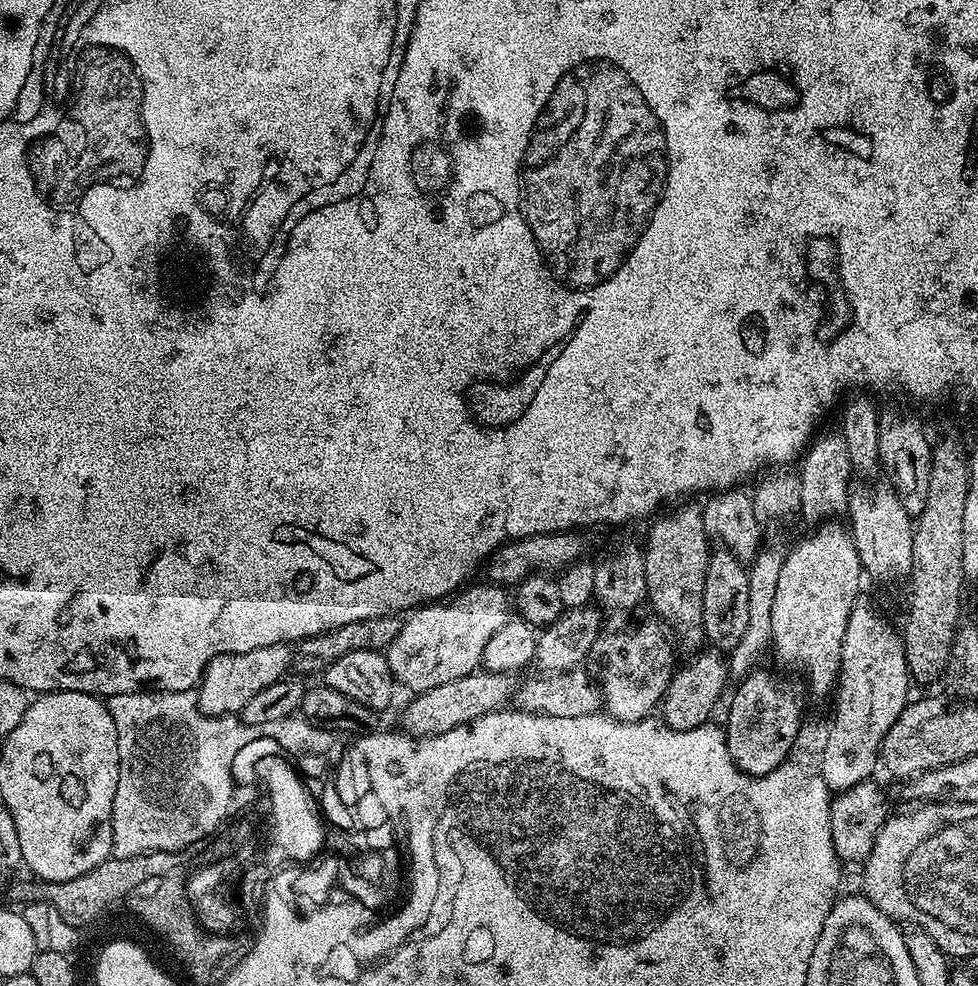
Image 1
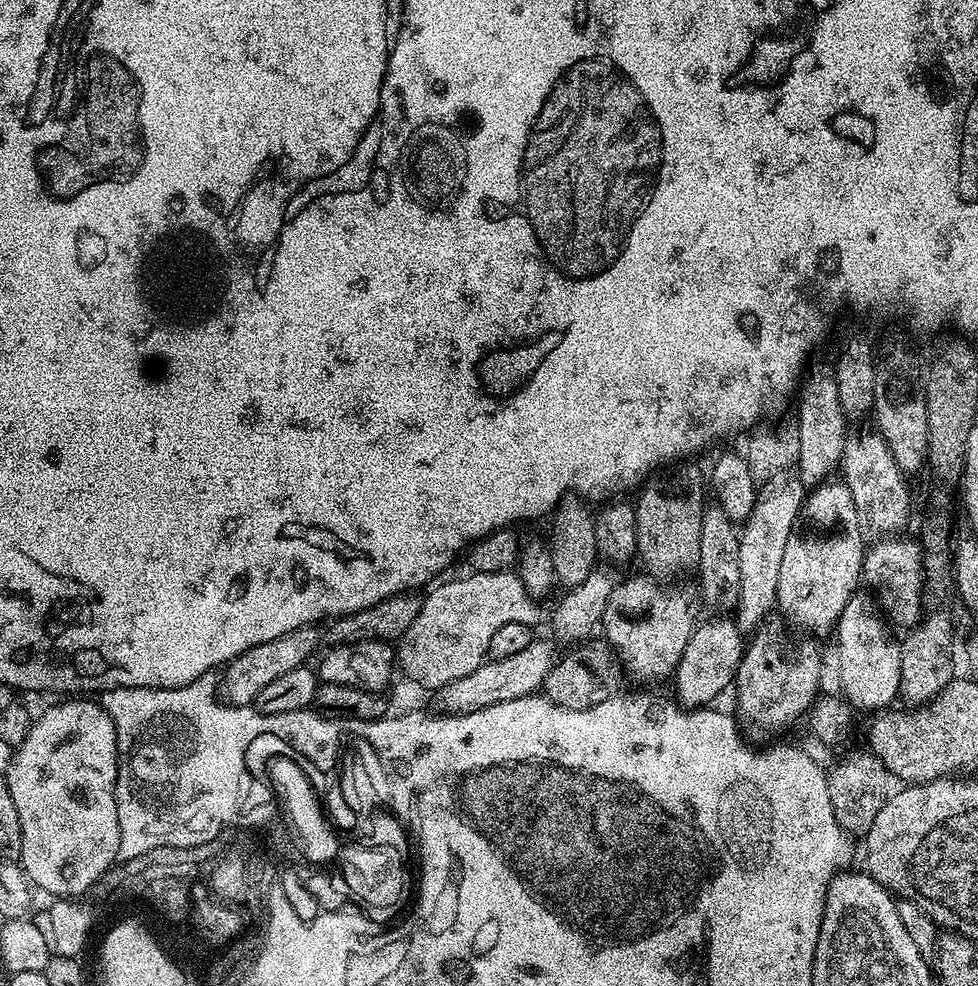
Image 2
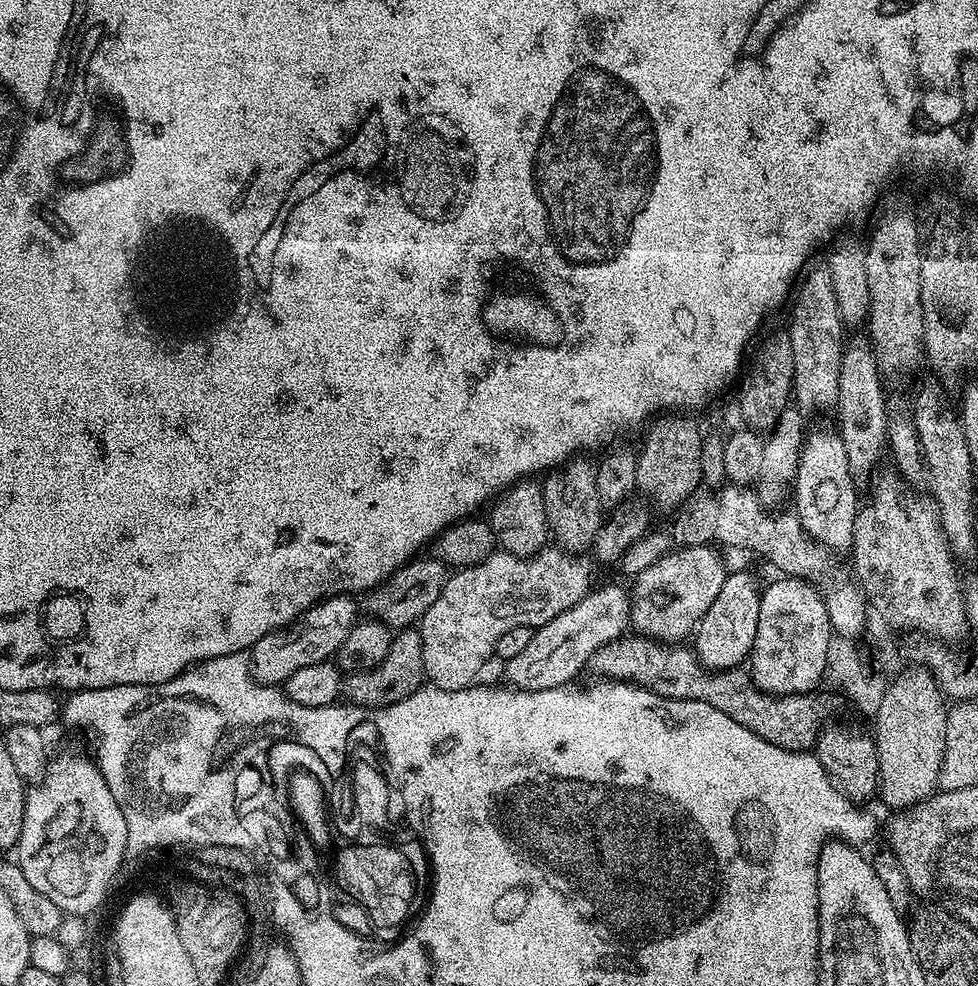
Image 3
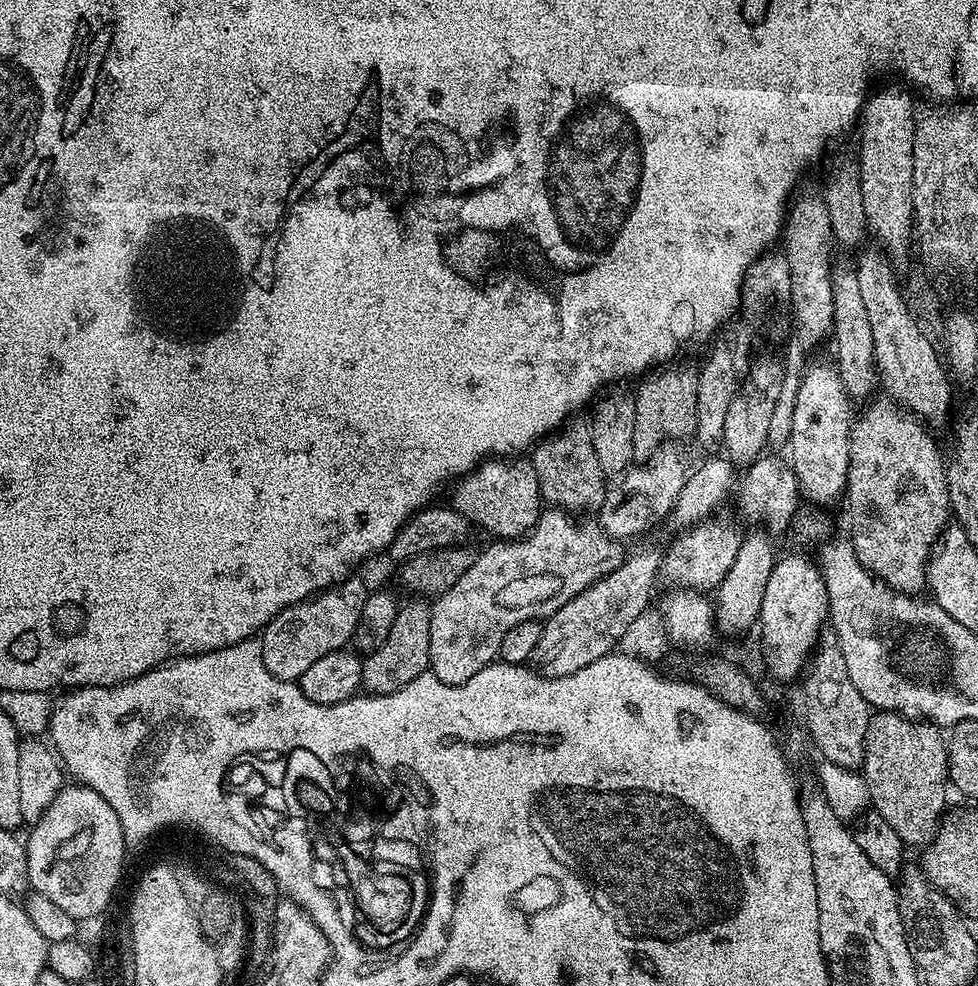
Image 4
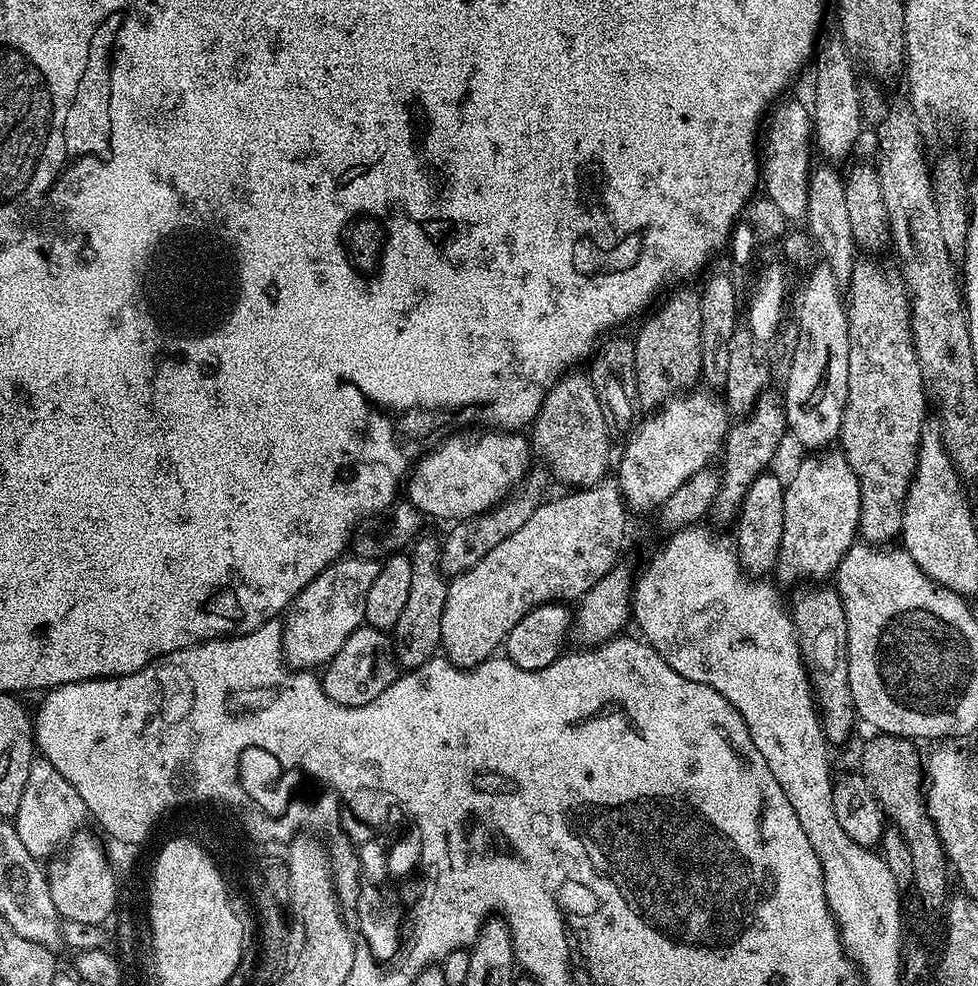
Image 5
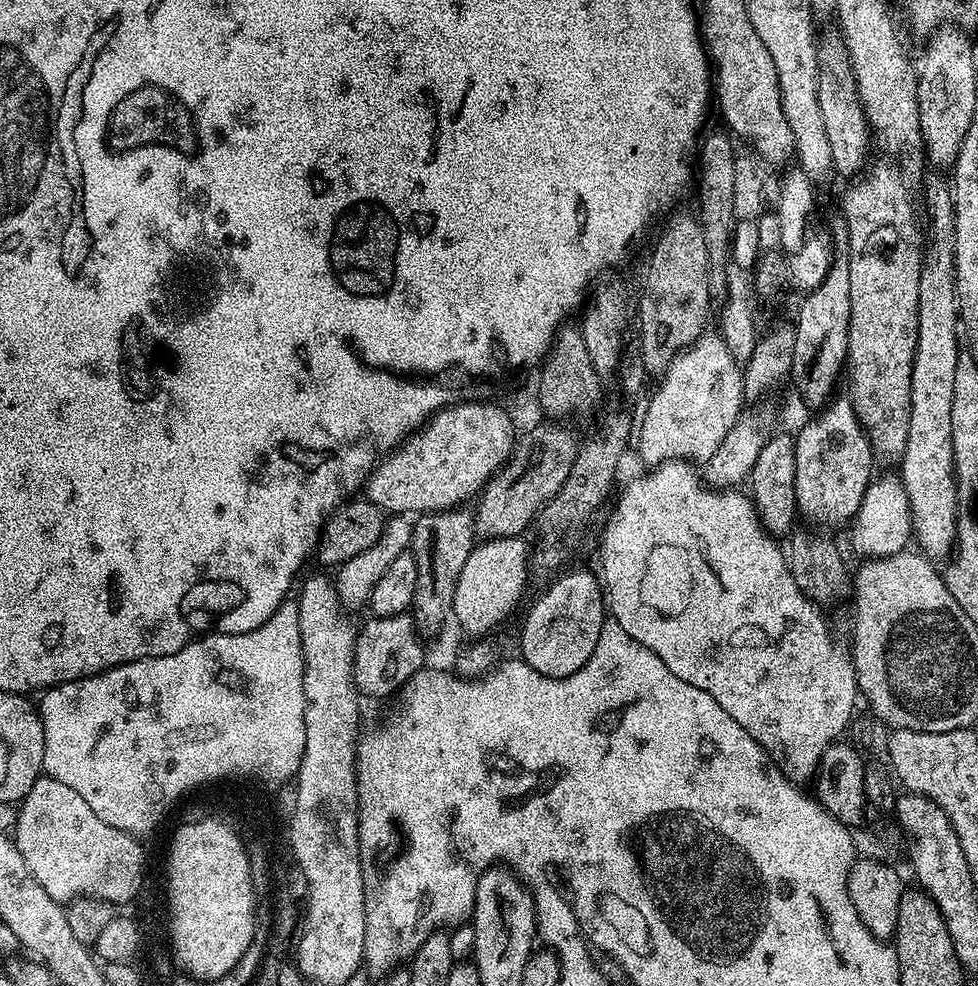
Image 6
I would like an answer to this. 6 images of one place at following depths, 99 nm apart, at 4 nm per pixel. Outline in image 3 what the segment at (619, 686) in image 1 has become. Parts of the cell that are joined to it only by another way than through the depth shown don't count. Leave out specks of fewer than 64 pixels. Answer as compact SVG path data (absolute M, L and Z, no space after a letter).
M707 544L673 548L671 552L658 558L652 566L646 567L646 570L634 576L633 584L630 584L632 597L630 624L639 635L659 642L680 642L683 641L683 636L693 635L706 610L710 610L714 598L718 598L718 590L722 590L722 582L726 582L729 574L729 569L724 568L723 558L715 550L717 550L715 547Z

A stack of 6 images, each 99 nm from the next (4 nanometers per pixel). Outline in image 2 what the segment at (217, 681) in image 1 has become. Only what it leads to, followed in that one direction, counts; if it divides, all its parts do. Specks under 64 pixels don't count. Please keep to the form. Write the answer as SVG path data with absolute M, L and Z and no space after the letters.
M309 626L290 630L290 634L282 634L282 638L267 640L262 642L262 646L254 646L241 656L235 656L227 665L228 673L225 674L224 680L222 676L223 691L224 688L228 691L227 699L241 706L251 705L258 698L258 694L262 694L262 690L266 690L270 682L274 682L274 678L282 678L282 674L290 670L305 667L309 663L308 659L317 655L316 647L319 646L320 640L322 644L322 632L318 629L319 627Z

